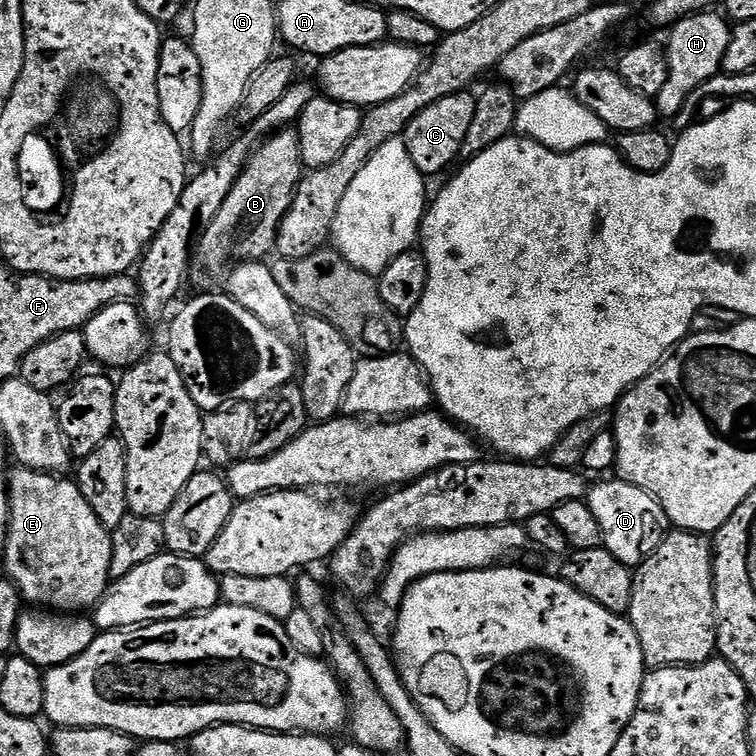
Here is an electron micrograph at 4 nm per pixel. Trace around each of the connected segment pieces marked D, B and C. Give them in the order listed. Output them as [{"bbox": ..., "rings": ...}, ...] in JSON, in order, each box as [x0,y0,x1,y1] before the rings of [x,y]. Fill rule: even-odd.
[{"bbox":[586,478,670,570],"rings":[[[612,478],[601,479],[604,480],[601,484],[596,484],[593,488],[591,485],[587,489],[586,502],[594,518],[598,518],[603,547],[607,548],[610,554],[614,554],[618,562],[635,570],[664,541],[670,521],[664,512],[664,506],[647,490],[634,486],[623,478],[608,479]]]},{"bbox":[194,130,301,272],"rings":[[[281,130],[268,137],[250,157],[230,194],[226,194],[222,210],[201,231],[194,248],[195,267],[197,264],[208,272],[216,272],[249,260],[263,261],[264,255],[276,247],[280,223],[292,205],[301,175],[299,135],[292,130]]]},{"bbox":[402,91,476,178],"rings":[[[471,91],[455,92],[446,98],[438,98],[434,106],[426,106],[426,110],[418,114],[418,118],[408,123],[402,139],[414,166],[418,166],[418,170],[423,172],[425,177],[432,178],[435,172],[450,167],[458,160],[462,142],[466,142],[466,133],[474,119],[475,109],[476,96]]]}]

